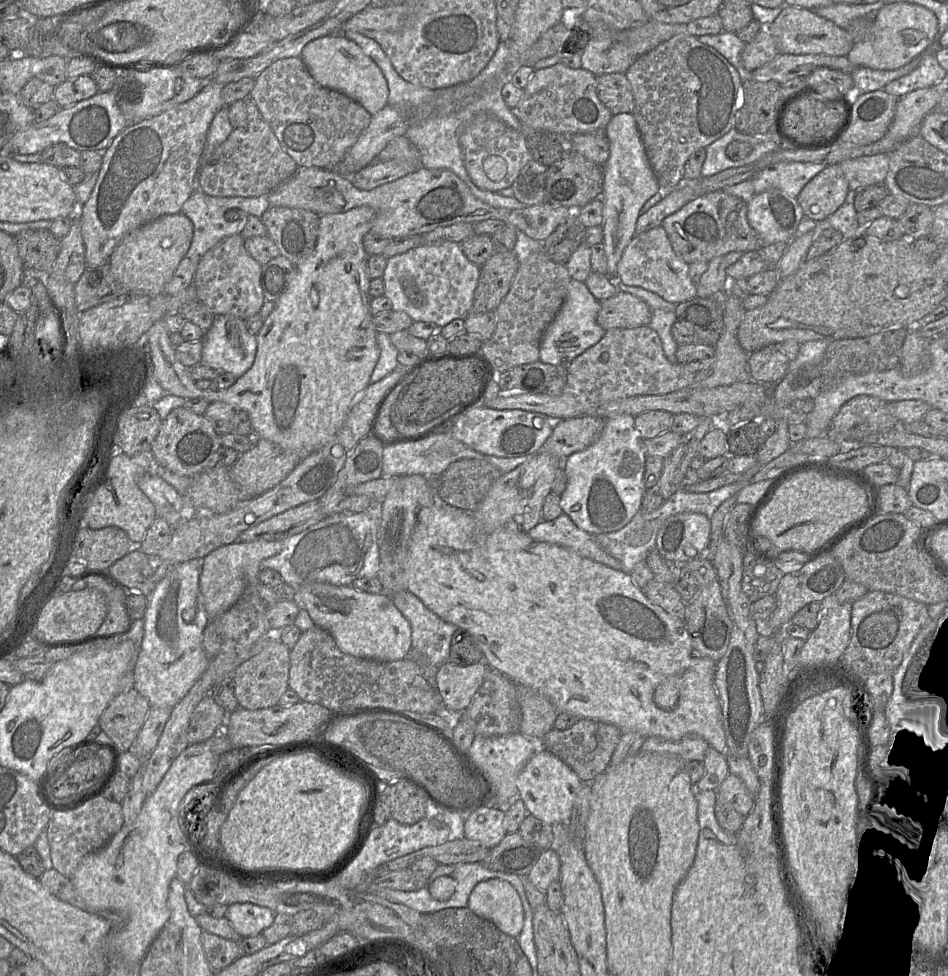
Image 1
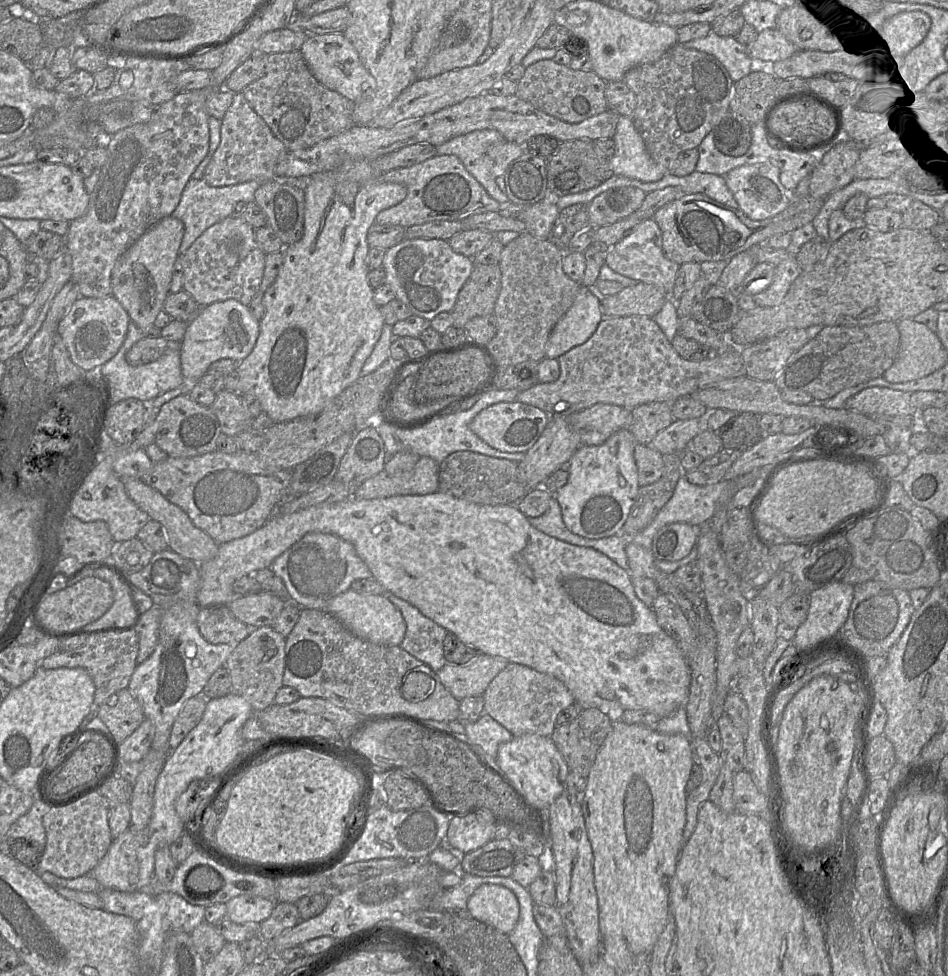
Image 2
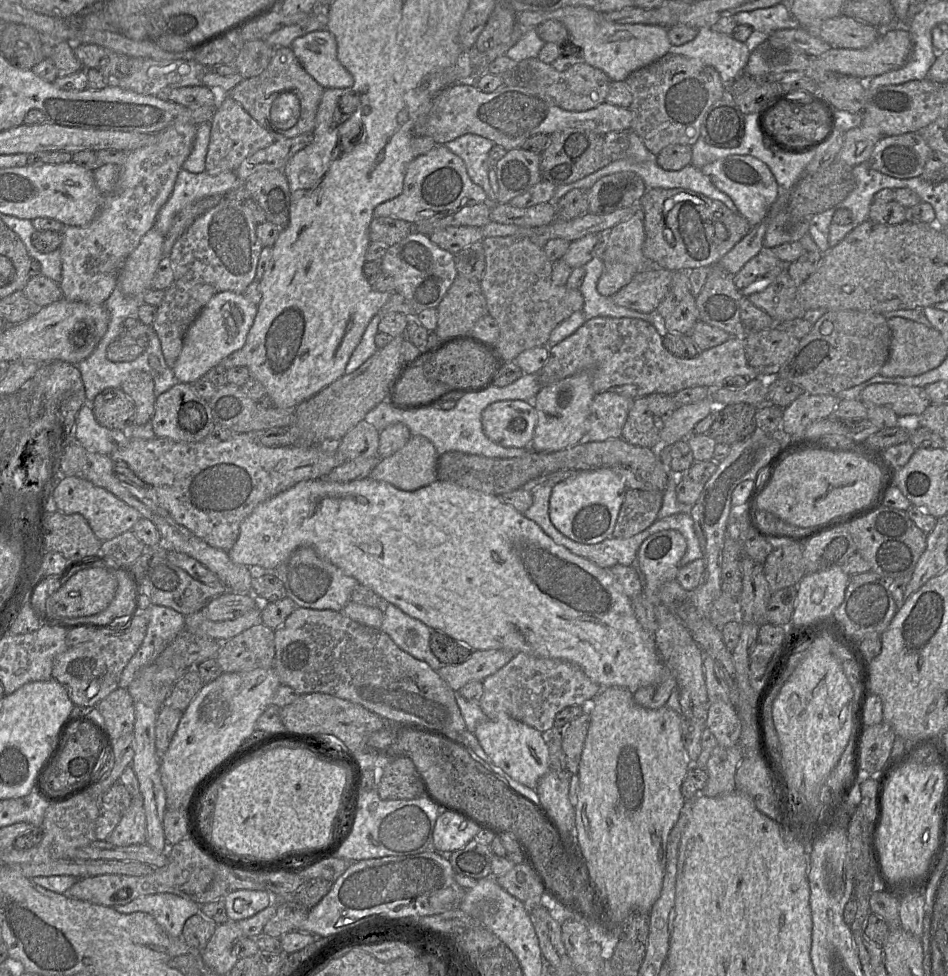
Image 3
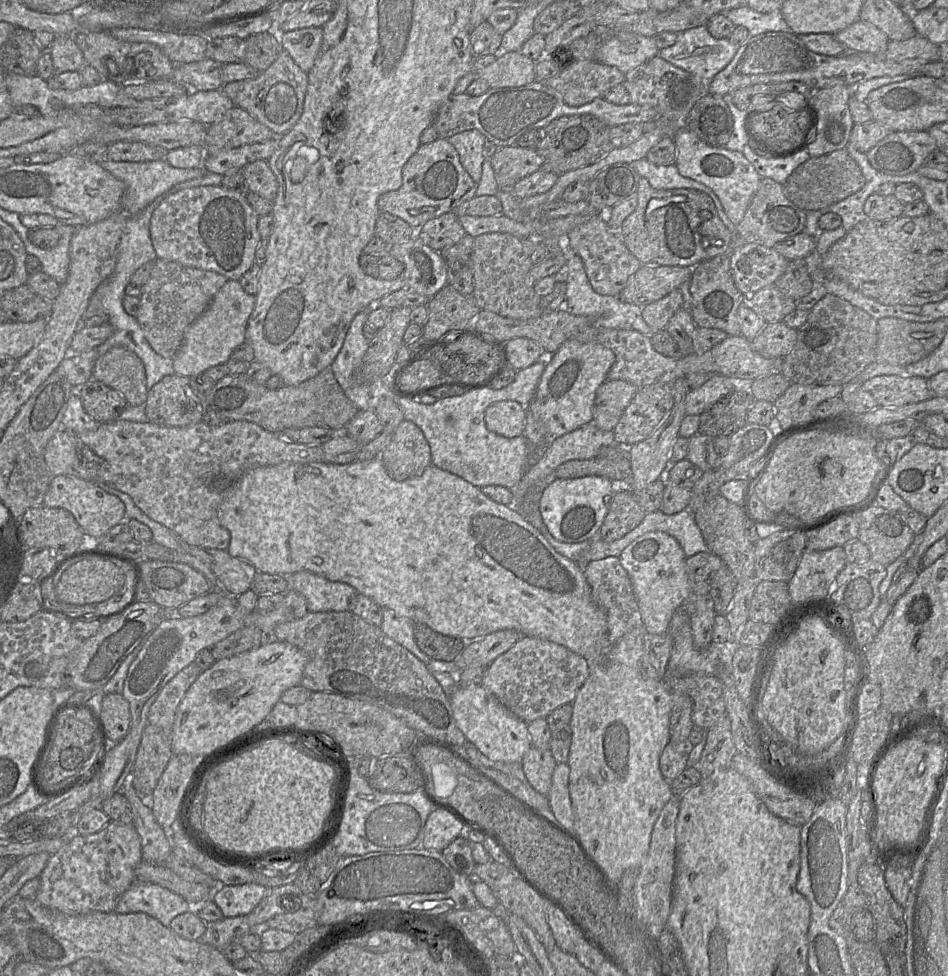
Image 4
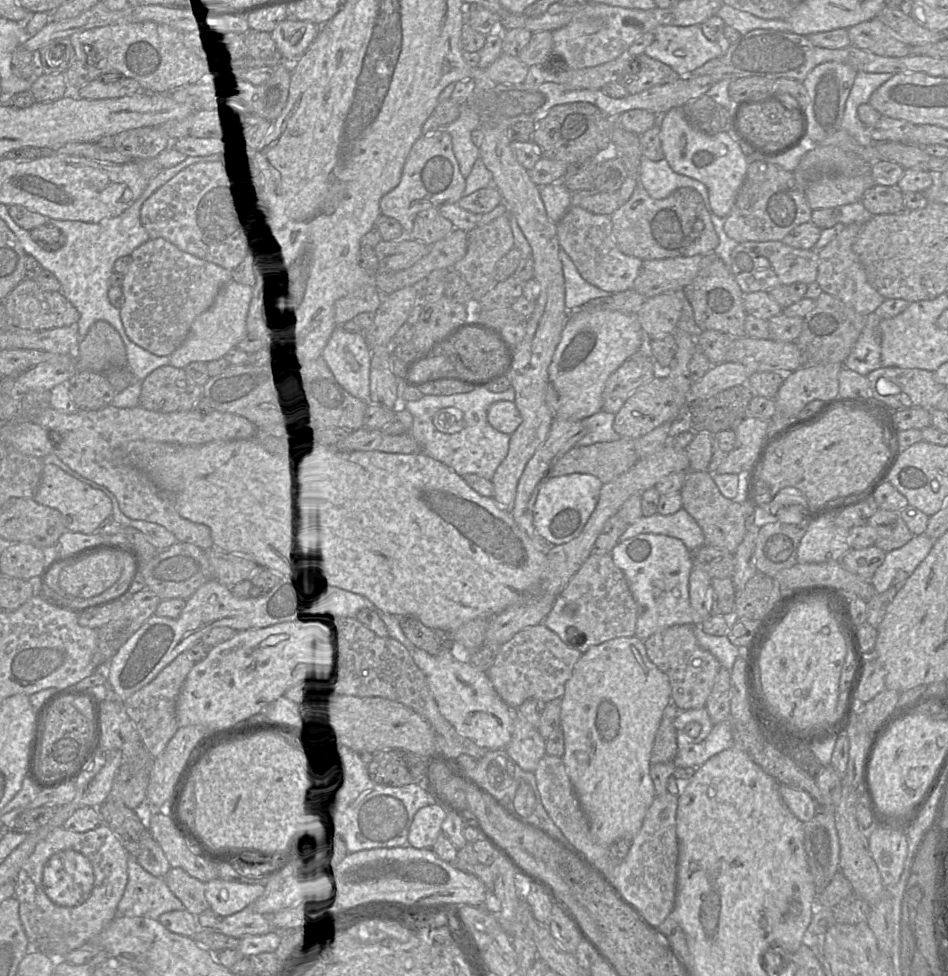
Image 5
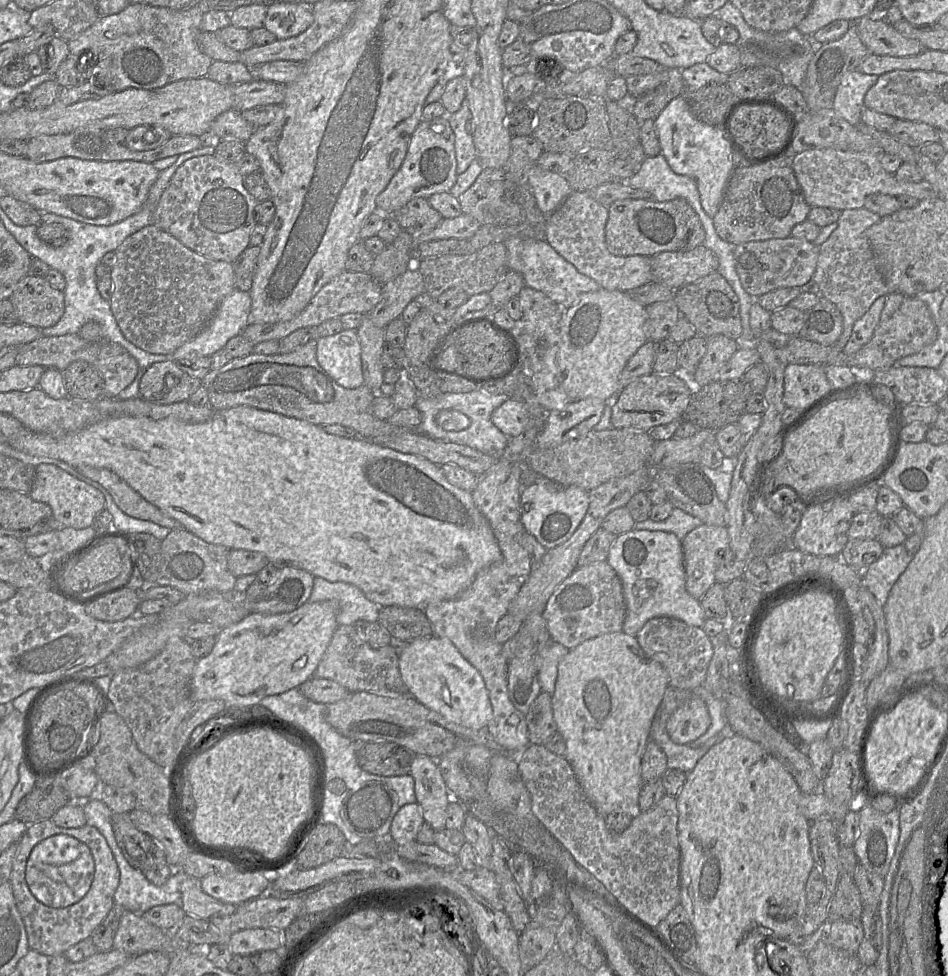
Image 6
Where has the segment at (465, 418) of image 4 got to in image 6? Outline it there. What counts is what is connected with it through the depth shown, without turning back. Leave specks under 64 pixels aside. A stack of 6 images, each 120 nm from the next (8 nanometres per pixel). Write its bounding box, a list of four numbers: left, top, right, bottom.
[415,391,510,457]

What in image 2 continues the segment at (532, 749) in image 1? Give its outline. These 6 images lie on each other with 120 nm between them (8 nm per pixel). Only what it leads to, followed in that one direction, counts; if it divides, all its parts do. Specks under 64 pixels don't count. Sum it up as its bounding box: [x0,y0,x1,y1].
[465,713,514,760]

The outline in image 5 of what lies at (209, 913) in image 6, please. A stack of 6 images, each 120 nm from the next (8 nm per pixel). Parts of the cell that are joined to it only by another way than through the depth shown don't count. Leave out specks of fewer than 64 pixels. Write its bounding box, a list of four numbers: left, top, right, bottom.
[163,867,210,916]

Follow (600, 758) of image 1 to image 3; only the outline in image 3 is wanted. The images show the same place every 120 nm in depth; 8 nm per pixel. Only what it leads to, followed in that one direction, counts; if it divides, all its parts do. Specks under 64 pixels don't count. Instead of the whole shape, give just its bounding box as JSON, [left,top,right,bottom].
[560,700,593,775]

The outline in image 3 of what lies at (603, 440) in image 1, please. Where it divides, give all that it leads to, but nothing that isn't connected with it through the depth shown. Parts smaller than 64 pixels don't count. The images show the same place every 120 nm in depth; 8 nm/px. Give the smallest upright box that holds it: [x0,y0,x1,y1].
[549,468,627,544]

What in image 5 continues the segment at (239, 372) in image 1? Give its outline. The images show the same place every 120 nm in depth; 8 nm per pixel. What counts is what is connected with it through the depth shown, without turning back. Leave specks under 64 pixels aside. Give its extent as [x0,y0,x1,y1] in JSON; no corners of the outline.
[169,281,253,369]

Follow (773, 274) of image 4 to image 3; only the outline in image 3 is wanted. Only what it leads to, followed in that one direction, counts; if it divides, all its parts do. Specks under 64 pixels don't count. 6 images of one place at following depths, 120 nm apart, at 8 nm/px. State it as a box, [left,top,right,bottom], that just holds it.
[734,247,787,297]

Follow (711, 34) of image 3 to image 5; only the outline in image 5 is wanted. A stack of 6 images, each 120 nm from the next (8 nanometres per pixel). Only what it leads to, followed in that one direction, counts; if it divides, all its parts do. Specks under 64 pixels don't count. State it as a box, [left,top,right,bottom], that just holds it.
[644,25,730,76]

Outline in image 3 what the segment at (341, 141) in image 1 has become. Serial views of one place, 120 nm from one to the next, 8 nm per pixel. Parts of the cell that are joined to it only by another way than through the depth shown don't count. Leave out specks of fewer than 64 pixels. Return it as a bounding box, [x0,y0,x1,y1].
[228,48,325,140]

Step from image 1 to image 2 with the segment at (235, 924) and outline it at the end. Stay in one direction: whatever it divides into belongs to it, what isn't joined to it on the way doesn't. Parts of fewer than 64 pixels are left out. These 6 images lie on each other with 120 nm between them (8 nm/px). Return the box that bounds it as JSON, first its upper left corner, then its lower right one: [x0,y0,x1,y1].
[226,896,275,924]

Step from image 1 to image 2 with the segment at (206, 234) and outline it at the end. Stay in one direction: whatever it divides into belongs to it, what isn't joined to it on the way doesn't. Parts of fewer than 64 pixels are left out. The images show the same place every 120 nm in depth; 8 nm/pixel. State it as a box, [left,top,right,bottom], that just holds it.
[172,178,259,254]

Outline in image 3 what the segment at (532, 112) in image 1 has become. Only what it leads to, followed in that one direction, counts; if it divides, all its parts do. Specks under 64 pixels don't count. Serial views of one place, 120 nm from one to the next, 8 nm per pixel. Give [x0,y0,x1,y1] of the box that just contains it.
[516,58,611,112]

